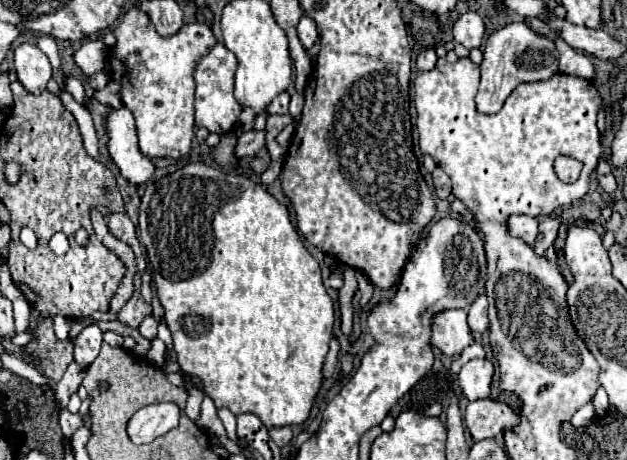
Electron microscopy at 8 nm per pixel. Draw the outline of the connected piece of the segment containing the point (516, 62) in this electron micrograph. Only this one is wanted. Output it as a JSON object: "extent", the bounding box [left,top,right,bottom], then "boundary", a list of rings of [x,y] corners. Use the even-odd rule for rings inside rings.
{"extent":[475,22,559,114],"boundary":[[[525,22],[507,24],[495,30],[485,42],[481,62],[481,86],[475,98],[477,110],[483,114],[495,114],[503,108],[503,102],[513,92],[513,88],[523,82],[549,80],[555,74],[559,74],[559,54],[555,50],[555,42],[547,36],[533,32],[531,26]],[[547,46],[553,46],[553,50],[549,50]]]}

